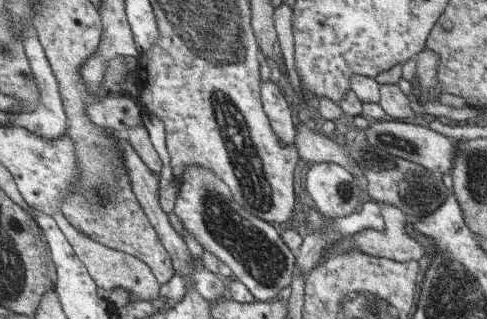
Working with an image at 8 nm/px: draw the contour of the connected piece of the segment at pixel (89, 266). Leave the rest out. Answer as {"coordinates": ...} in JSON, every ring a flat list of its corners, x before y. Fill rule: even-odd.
{"coordinates":[[58,210,53,213,52,217,57,223,59,230,64,234,66,241,71,245,76,257,85,265,86,271,96,287,102,287,105,290,111,290,113,287,121,287,129,293,129,301,158,299,160,284,157,282,151,269,143,261,92,241,83,233,76,231]]}

